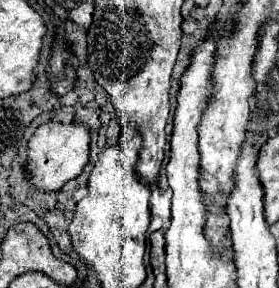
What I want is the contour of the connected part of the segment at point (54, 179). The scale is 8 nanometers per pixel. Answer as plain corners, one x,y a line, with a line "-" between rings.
46,122
42,124
28,142
28,158
26,158
26,174
30,184
38,192
56,192
68,180
74,180
82,168
88,164
90,156
90,132
82,124
60,124

